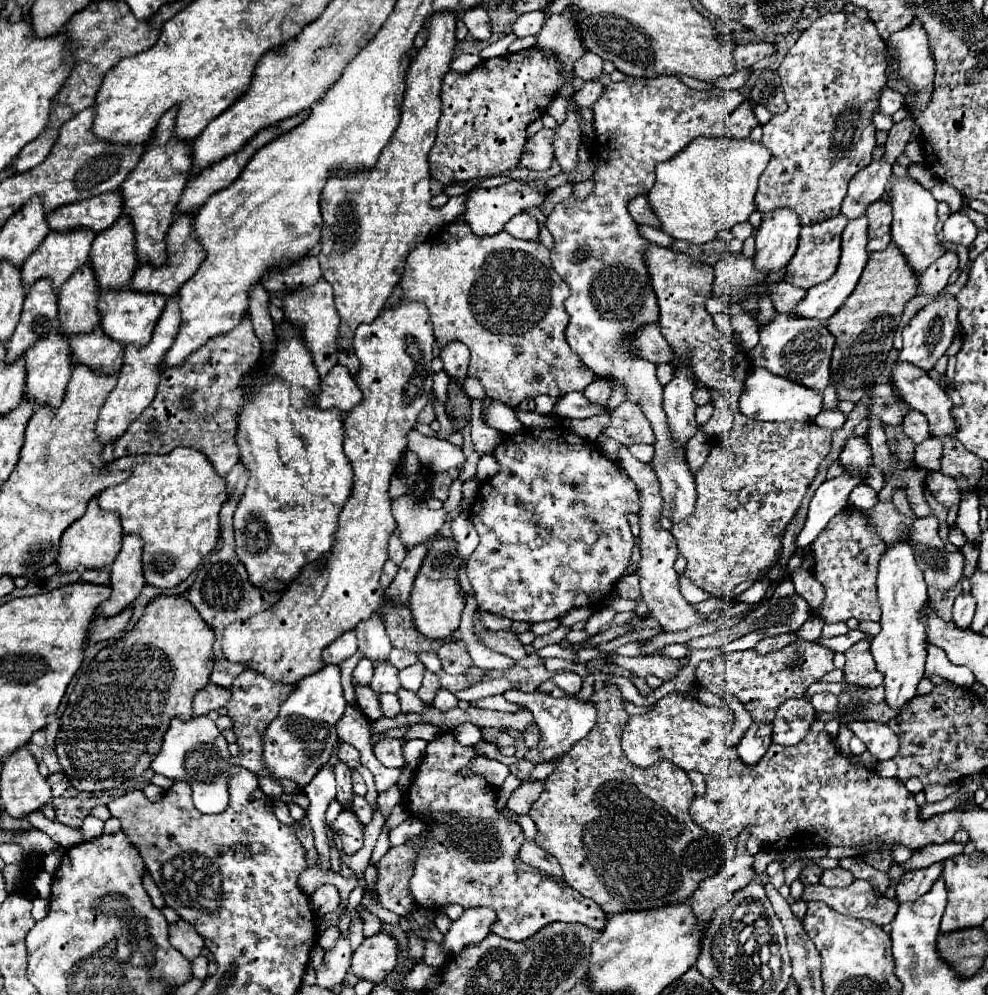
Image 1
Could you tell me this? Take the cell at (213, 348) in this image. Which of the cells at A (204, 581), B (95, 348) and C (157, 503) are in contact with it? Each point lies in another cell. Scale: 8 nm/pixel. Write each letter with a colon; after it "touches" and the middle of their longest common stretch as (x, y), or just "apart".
A: touches (231, 469)
B: apart
C: touches (173, 450)

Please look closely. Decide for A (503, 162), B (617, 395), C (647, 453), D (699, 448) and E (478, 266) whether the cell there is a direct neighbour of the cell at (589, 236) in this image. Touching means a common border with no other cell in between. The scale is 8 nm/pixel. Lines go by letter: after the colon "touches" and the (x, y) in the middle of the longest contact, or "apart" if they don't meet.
A: apart
B: touches (623, 384)
C: touches (653, 453)
D: touches (686, 463)
E: touches (569, 316)

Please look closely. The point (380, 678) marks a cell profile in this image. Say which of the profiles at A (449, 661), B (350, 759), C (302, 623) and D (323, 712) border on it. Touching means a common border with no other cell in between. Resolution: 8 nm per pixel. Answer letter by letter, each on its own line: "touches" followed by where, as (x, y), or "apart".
A: apart
B: apart
C: apart
D: apart

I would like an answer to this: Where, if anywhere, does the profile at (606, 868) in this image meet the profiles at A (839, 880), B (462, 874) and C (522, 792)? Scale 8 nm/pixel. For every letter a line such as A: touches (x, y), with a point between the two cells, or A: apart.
A: apart
B: touches (586, 897)
C: touches (537, 797)

